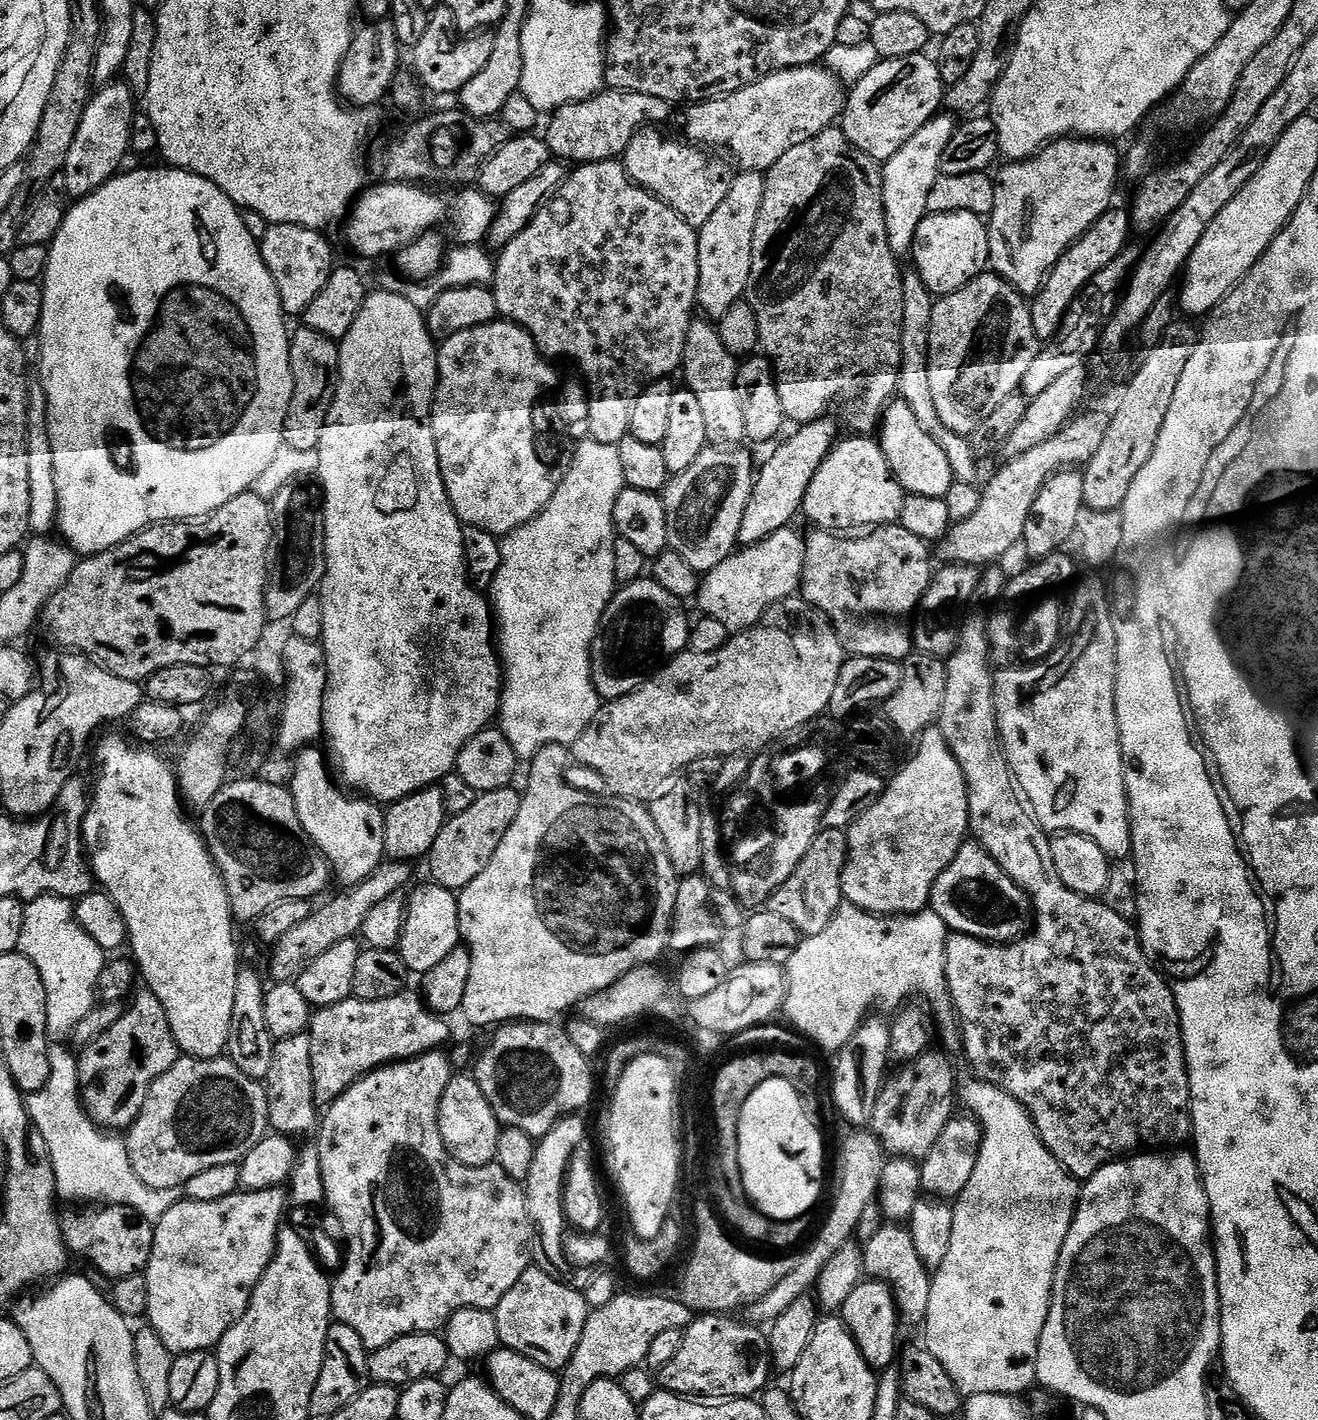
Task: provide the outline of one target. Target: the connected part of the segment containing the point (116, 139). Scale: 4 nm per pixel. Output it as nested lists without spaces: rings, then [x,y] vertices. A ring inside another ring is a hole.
[[[113,82],[103,85],[89,100],[86,114],[82,114],[82,126],[78,126],[78,134],[74,134],[74,142],[70,145],[70,154],[66,154],[66,166],[62,173],[64,191],[69,197],[89,196],[121,171],[120,163],[130,152],[128,143],[132,117],[138,111],[135,99],[137,97],[127,84]]]

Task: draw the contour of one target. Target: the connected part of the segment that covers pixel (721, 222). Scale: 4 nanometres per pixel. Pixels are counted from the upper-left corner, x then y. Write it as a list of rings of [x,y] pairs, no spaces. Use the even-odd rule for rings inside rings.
[[[744,170],[741,176],[731,177],[732,185],[726,199],[714,215],[699,228],[698,238],[698,294],[699,311],[709,321],[718,322],[734,302],[745,299],[750,282],[750,262],[754,250],[754,226],[758,210],[762,210],[765,173]]]

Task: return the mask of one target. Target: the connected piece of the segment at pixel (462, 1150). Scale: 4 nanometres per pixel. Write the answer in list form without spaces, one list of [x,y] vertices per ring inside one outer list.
[[[453,1075],[452,1081],[446,1086],[440,1103],[439,1126],[448,1153],[458,1162],[471,1168],[487,1168],[495,1161],[502,1125],[486,1094],[482,1094],[478,1082],[471,1075]]]

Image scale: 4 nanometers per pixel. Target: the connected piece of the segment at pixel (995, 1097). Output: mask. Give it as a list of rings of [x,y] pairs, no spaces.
[[[972,1078],[972,1081],[968,1085],[961,1087],[958,1092],[959,1099],[962,1101],[969,1113],[975,1116],[979,1120],[982,1130],[984,1131],[984,1137],[982,1138],[982,1146],[980,1147],[980,1153],[978,1154],[978,1166],[974,1166],[974,1175],[970,1178],[970,1182],[966,1185],[966,1190],[962,1190],[962,1194],[957,1196],[954,1201],[954,1207],[952,1213],[954,1214],[954,1234],[950,1234],[950,1246],[946,1250],[946,1258],[942,1262],[940,1268],[935,1269],[932,1276],[932,1285],[930,1286],[930,1306],[926,1309],[926,1318],[922,1325],[922,1331],[924,1331],[924,1340],[922,1339],[923,1347],[930,1350],[930,1354],[934,1354],[934,1358],[938,1358],[938,1362],[942,1362],[942,1366],[946,1366],[946,1374],[950,1374],[950,1378],[954,1378],[954,1386],[958,1386],[961,1397],[967,1398],[974,1394],[1006,1394],[1007,1396],[1020,1396],[1024,1394],[1031,1384],[1037,1383],[1036,1378],[1036,1359],[1038,1358],[1038,1342],[1042,1338],[1042,1330],[1046,1326],[1046,1318],[1048,1317],[1048,1311],[1050,1310],[1050,1302],[1052,1301],[1052,1287],[1054,1286],[1054,1278],[1056,1277],[1056,1267],[1058,1266],[1058,1258],[1062,1254],[1062,1246],[1066,1242],[1066,1234],[1070,1234],[1070,1226],[1074,1222],[1076,1217],[1076,1206],[1080,1202],[1080,1190],[1082,1187],[1081,1181],[1077,1180],[1075,1176],[1071,1176],[1068,1173],[1068,1169],[1061,1166],[1058,1162],[1058,1158],[1054,1158],[1054,1154],[1050,1154],[1050,1150],[1042,1142],[1042,1138],[1038,1134],[1038,1130],[1034,1126],[1032,1121],[1032,1115],[1028,1113],[1022,1106],[1022,1102],[1018,1102],[1010,1094],[1006,1094],[998,1086],[993,1084],[985,1084],[983,1080],[979,1078]]]

